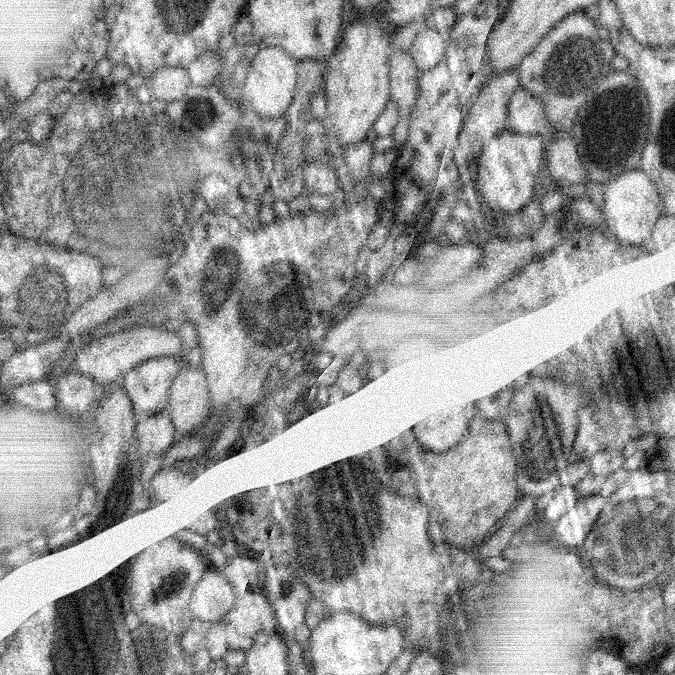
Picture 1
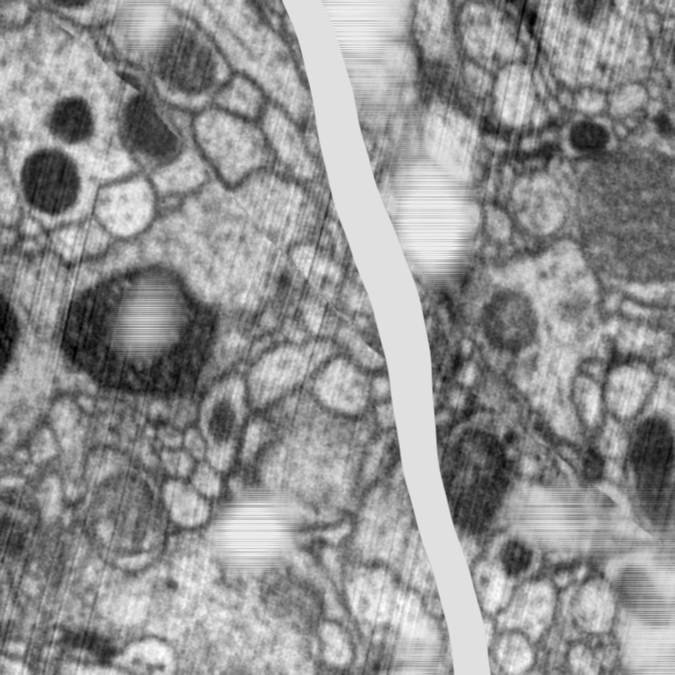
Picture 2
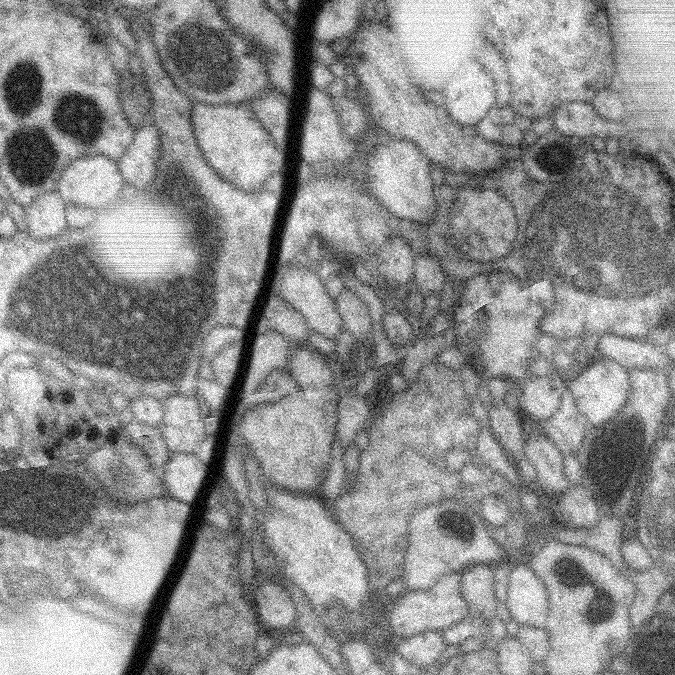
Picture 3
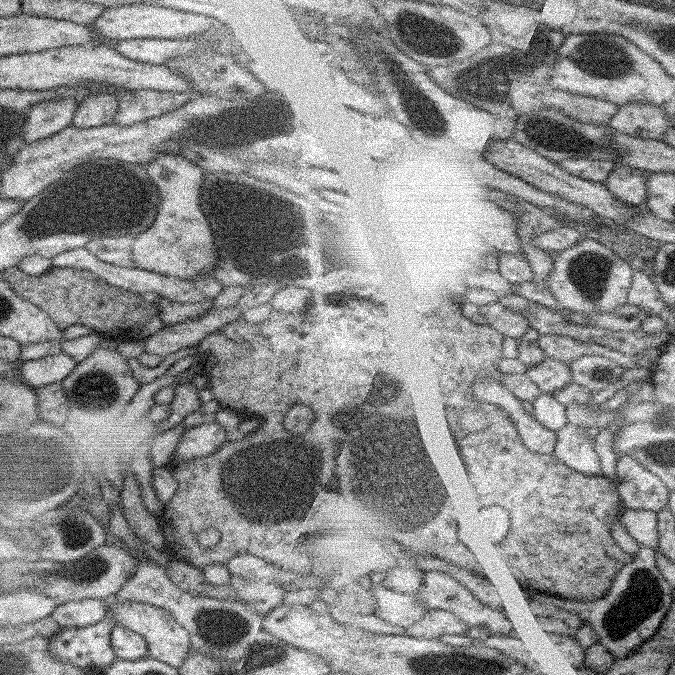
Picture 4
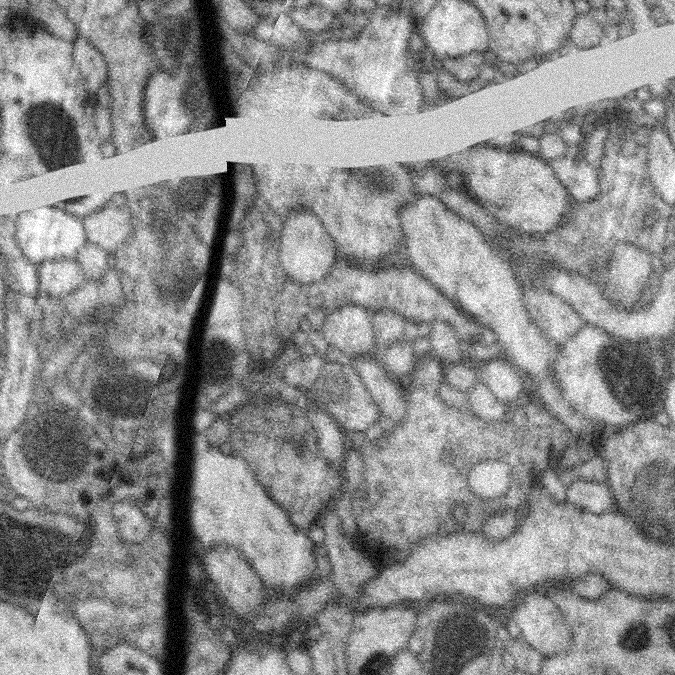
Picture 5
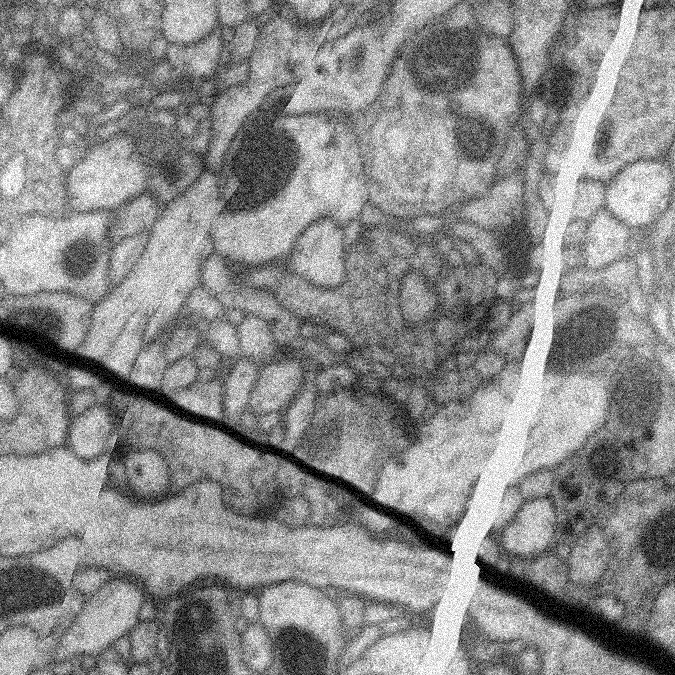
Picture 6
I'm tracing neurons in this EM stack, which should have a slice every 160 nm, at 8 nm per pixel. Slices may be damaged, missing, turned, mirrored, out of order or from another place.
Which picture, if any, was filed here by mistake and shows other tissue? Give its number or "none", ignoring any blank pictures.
4

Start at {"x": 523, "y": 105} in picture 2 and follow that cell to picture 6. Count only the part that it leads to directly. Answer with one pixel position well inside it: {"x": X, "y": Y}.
{"x": 190, "y": 15}

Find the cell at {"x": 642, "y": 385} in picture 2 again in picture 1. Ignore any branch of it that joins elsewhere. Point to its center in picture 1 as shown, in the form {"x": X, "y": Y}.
{"x": 147, "y": 387}

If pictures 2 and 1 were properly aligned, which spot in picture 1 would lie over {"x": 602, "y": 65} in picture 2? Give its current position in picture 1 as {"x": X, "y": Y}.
{"x": 175, "y": 28}

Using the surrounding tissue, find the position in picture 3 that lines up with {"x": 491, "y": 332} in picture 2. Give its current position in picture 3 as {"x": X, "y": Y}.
{"x": 454, "y": 341}

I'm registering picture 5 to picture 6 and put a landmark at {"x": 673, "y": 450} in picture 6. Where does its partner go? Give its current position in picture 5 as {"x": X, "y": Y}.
{"x": 18, "y": 488}

